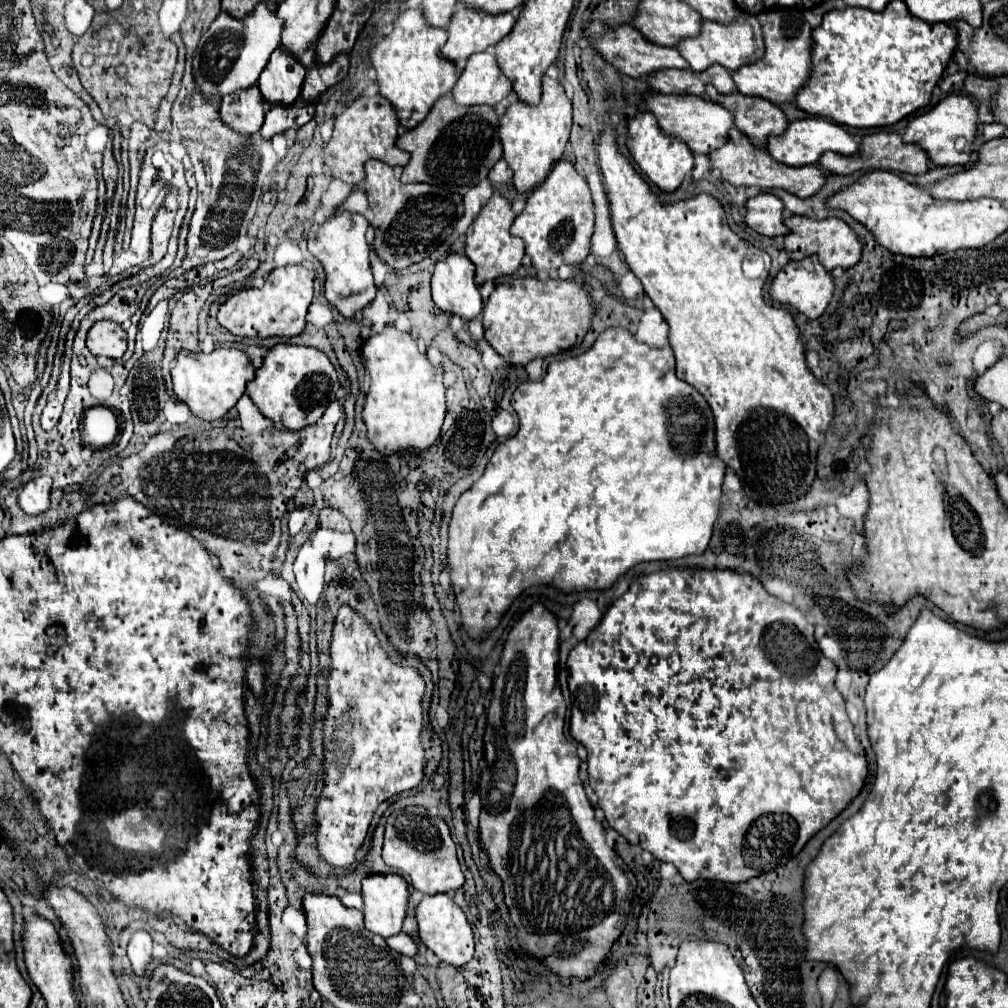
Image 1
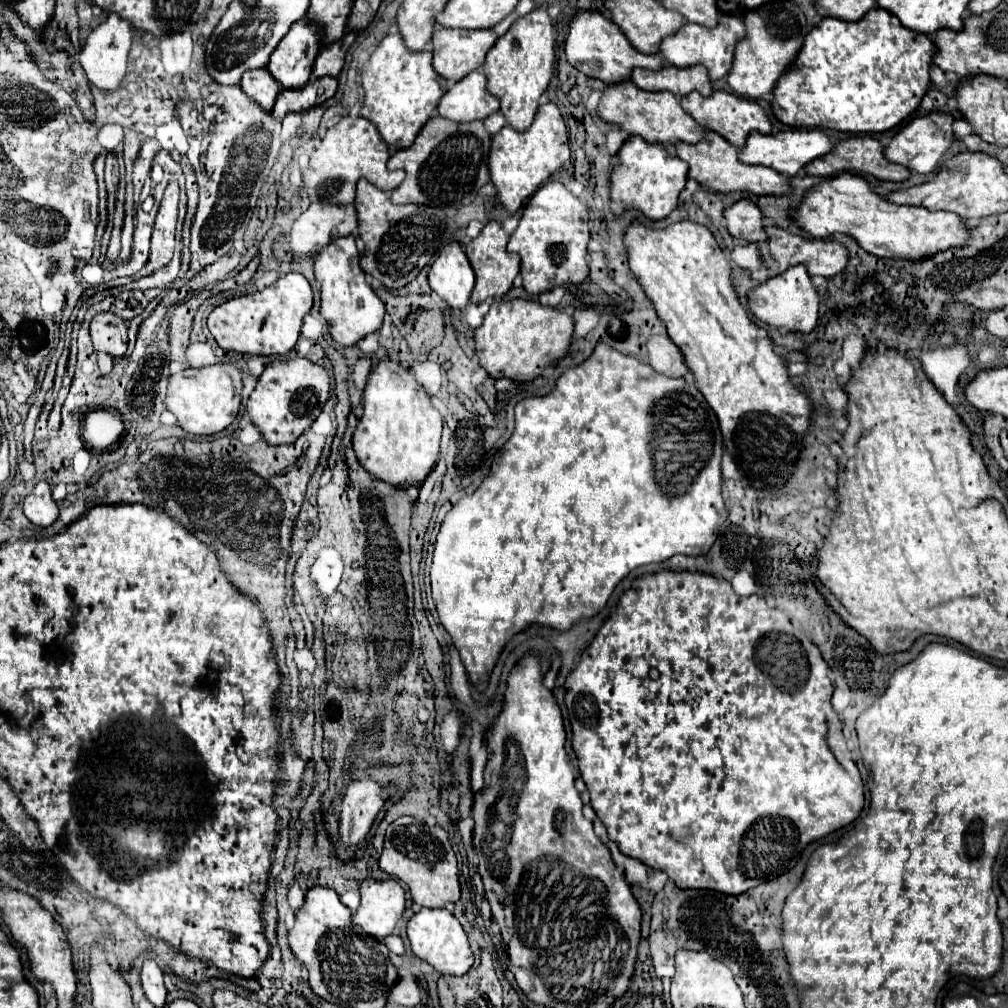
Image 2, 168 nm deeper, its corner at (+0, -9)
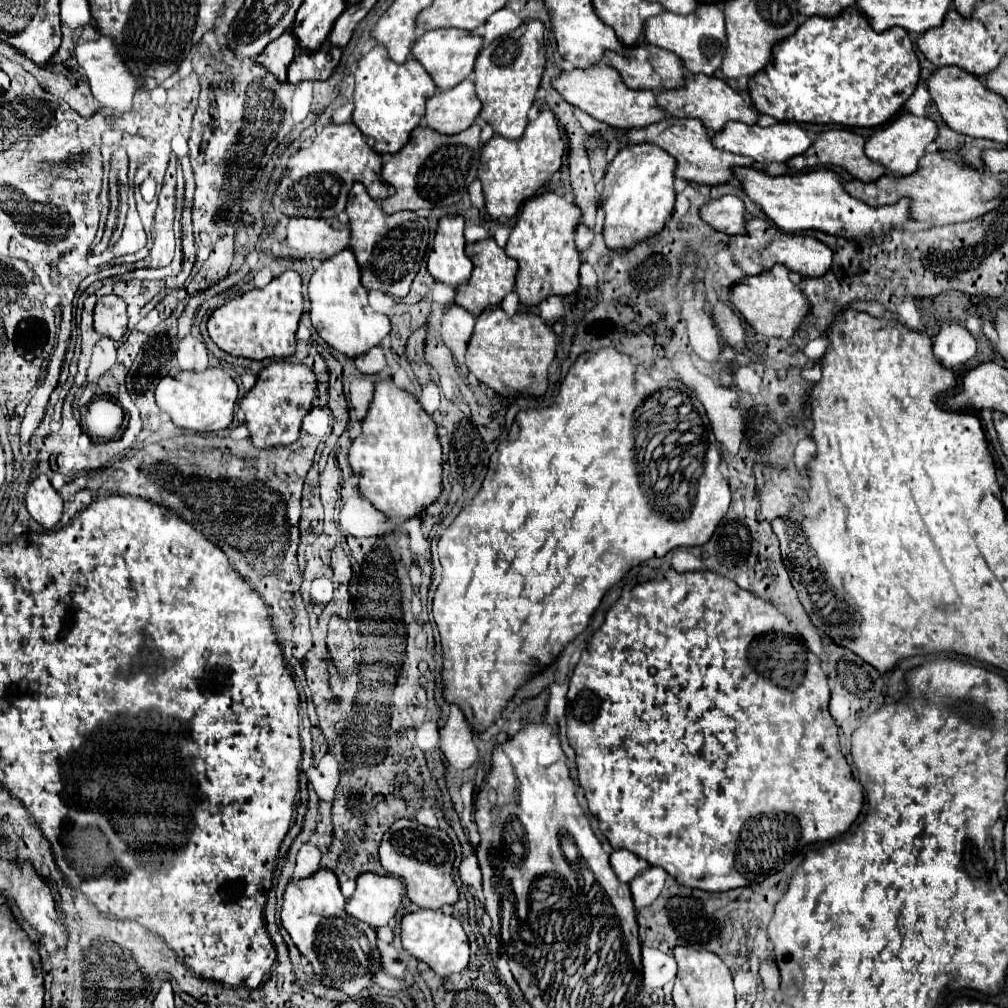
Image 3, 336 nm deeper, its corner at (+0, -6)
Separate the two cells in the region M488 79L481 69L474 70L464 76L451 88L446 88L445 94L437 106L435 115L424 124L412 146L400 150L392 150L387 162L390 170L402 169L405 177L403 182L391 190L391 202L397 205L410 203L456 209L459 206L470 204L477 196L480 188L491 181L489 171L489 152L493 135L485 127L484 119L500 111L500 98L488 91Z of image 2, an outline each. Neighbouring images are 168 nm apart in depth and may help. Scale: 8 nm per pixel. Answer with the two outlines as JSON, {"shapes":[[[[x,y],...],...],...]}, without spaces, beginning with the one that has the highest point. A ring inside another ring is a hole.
{"shapes":[[[[481,69],[470,72],[446,88],[436,114],[453,122],[483,121],[500,111],[500,98],[488,91],[487,85],[488,79]]],[[[432,115],[428,122],[424,124],[424,127],[421,128],[412,146],[392,150],[387,168],[390,170],[402,169],[405,177],[395,190],[391,190],[391,202],[397,205],[415,203],[446,209],[450,209],[448,206],[453,206],[451,209],[456,209],[459,206],[470,204],[479,196],[480,188],[491,181],[489,152],[492,137],[493,135],[489,134],[482,120],[453,122],[448,118],[440,117],[440,115]]]]}

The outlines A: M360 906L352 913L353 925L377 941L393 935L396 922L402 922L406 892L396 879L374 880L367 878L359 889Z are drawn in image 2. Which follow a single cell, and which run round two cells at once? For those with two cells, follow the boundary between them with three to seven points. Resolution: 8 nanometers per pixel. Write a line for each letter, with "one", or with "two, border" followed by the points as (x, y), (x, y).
A: one

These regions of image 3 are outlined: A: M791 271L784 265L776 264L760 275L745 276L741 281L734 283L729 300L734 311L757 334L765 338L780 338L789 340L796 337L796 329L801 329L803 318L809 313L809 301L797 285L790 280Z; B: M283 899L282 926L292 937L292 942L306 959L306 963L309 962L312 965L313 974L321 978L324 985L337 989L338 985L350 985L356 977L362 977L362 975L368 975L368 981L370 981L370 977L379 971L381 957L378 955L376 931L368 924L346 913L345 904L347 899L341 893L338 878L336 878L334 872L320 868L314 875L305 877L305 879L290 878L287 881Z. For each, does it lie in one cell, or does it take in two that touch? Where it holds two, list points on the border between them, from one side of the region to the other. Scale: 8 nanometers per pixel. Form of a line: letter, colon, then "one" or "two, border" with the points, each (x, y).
A: one
B: one

